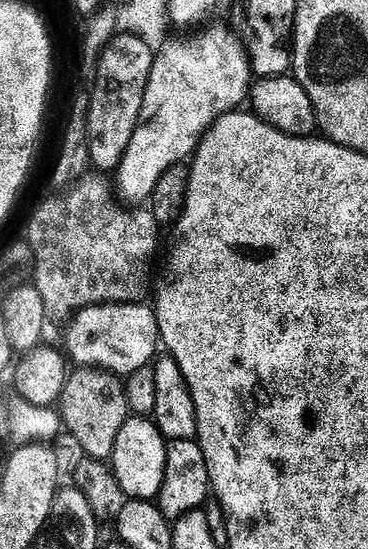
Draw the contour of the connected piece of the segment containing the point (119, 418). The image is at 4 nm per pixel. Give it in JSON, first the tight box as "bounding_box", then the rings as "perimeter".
{"bounding_box":[59,368,131,460],"perimeter":[[[77,368],[72,371],[68,375],[68,379],[66,382],[66,386],[64,388],[64,392],[60,398],[59,401],[59,413],[61,415],[61,419],[64,422],[64,427],[68,430],[68,433],[73,433],[73,438],[75,441],[78,442],[79,445],[82,446],[84,453],[88,455],[88,457],[94,458],[94,459],[102,459],[102,460],[109,460],[112,459],[113,456],[113,449],[115,448],[117,437],[119,436],[119,432],[123,428],[123,424],[125,421],[131,416],[131,411],[129,409],[129,405],[127,404],[127,396],[125,395],[125,382],[122,381],[118,375],[109,373],[105,370],[100,369],[82,369]]]}

